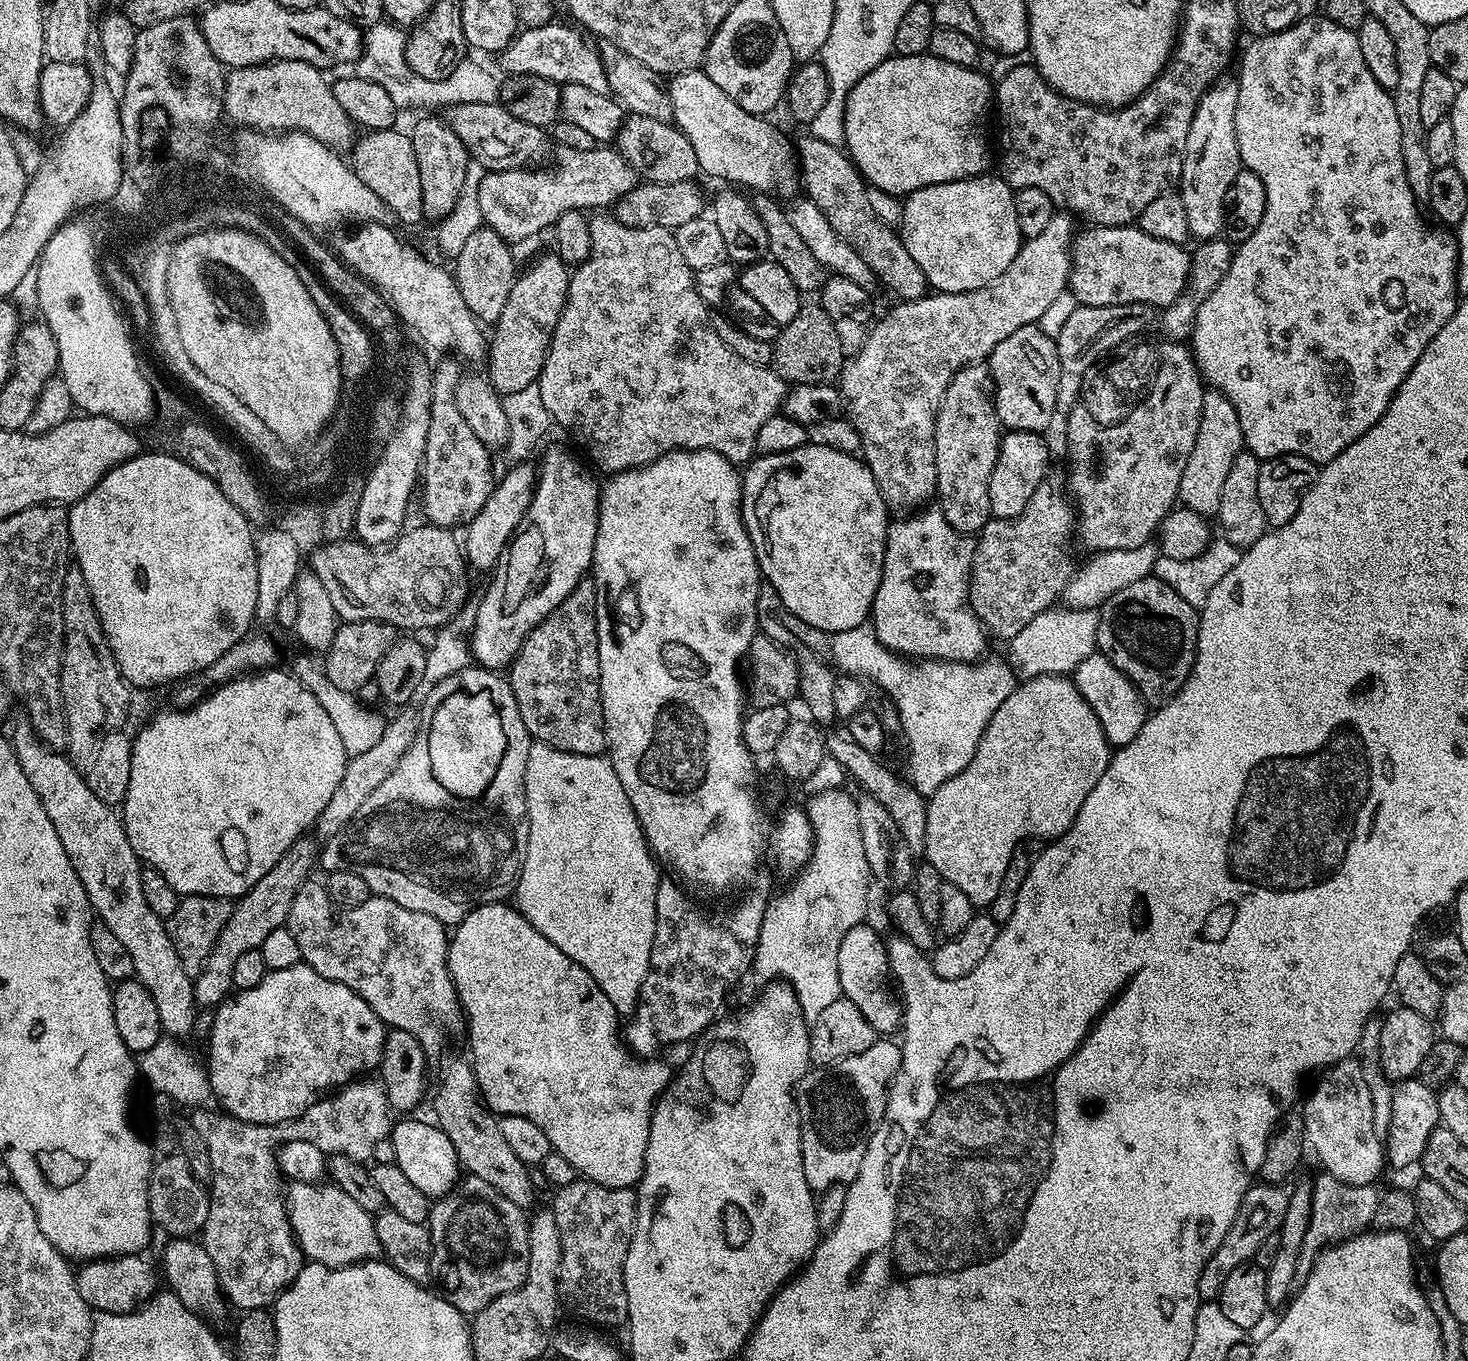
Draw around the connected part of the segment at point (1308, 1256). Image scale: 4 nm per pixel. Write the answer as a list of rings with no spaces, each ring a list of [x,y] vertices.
[[[1320,1174],[1317,1180],[1311,1181],[1311,1186],[1310,1226],[1306,1226],[1306,1238],[1302,1242],[1298,1266],[1294,1270],[1296,1286],[1306,1282],[1312,1265],[1325,1248],[1365,1231],[1372,1224],[1382,1199],[1381,1189],[1376,1184],[1347,1184],[1331,1174]]]

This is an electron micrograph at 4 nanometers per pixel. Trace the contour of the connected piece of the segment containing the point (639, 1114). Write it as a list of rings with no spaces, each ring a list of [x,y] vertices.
[[[501,902],[499,904],[484,904],[471,918],[461,920],[455,925],[454,931],[451,933],[448,942],[448,969],[452,975],[452,981],[456,987],[456,993],[460,999],[460,1006],[463,1015],[466,1017],[466,1032],[468,1028],[468,1040],[472,1043],[472,1056],[470,1055],[470,1063],[474,1071],[476,1071],[476,1081],[480,1087],[480,1094],[485,1104],[493,1113],[500,1116],[521,1116],[522,1118],[530,1118],[530,1122],[535,1122],[542,1130],[542,1134],[546,1134],[546,1138],[550,1138],[554,1151],[562,1154],[562,1158],[566,1158],[566,1162],[570,1162],[570,1166],[574,1166],[577,1173],[585,1180],[593,1180],[595,1184],[601,1184],[607,1188],[632,1188],[640,1183],[642,1174],[644,1173],[644,1163],[646,1162],[646,1146],[650,1142],[650,1122],[652,1121],[652,1110],[656,1106],[657,1100],[660,1099],[662,1093],[671,1085],[674,1079],[673,1069],[664,1068],[663,1059],[660,1058],[637,1058],[628,1051],[622,1039],[622,1020],[617,1016],[614,1006],[610,1002],[610,998],[606,998],[606,994],[602,994],[602,986],[598,986],[598,982],[594,982],[594,978],[590,978],[590,974],[582,966],[578,966],[578,962],[574,962],[570,958],[566,958],[566,954],[562,954],[562,950],[558,950],[558,946],[554,946],[554,942],[550,942],[542,935],[534,925],[529,922],[511,903]]]

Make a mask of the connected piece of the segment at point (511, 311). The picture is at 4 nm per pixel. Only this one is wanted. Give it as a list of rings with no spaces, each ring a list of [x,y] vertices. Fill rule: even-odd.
[[[555,254],[538,257],[529,266],[528,272],[517,275],[516,285],[510,290],[510,298],[506,298],[506,310],[502,310],[496,320],[496,333],[493,336],[491,333],[486,348],[486,377],[501,397],[539,381],[558,318],[566,306],[569,275],[569,265]]]

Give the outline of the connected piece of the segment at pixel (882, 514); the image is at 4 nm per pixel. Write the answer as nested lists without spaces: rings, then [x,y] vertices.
[[[809,442],[798,450],[786,450],[786,454],[757,455],[743,469],[742,483],[744,525],[756,551],[760,575],[774,586],[783,611],[827,634],[854,630],[865,623],[882,578],[890,509],[884,505],[878,482],[863,459]]]

